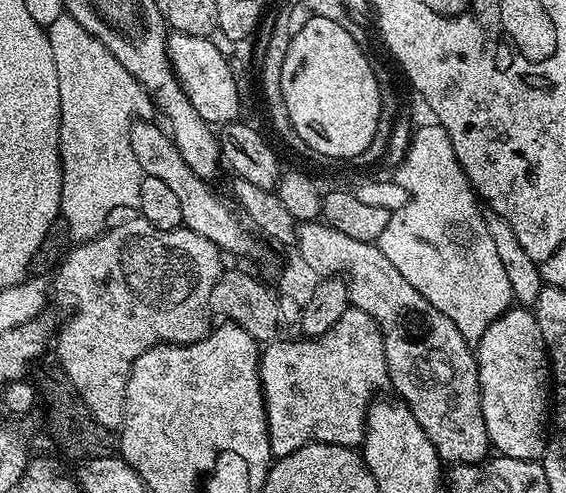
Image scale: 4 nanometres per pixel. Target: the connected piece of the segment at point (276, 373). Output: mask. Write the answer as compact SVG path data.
M351 308L323 336L287 341L268 343L261 350L270 455L279 459L312 442L360 447L365 441L365 413L377 393L389 386L383 335L375 320Z

